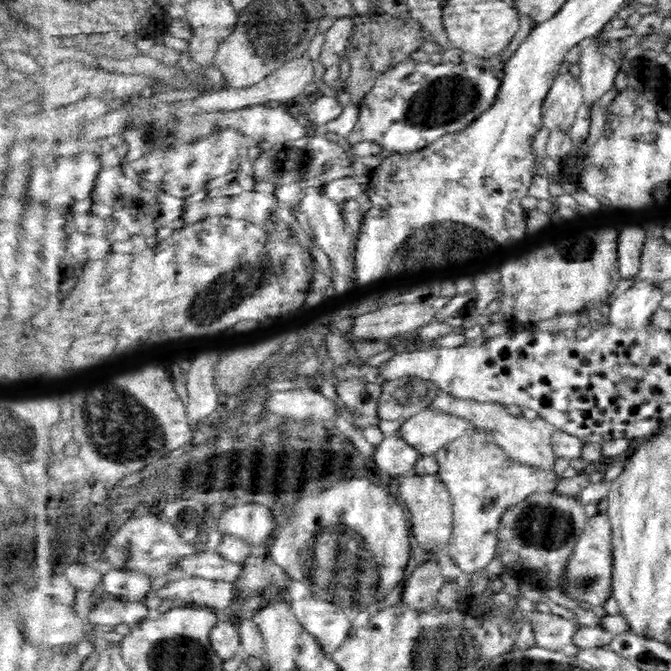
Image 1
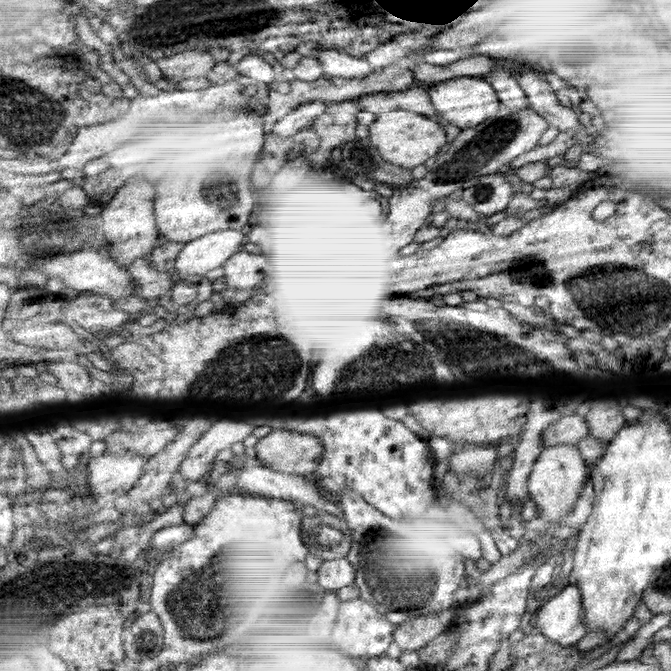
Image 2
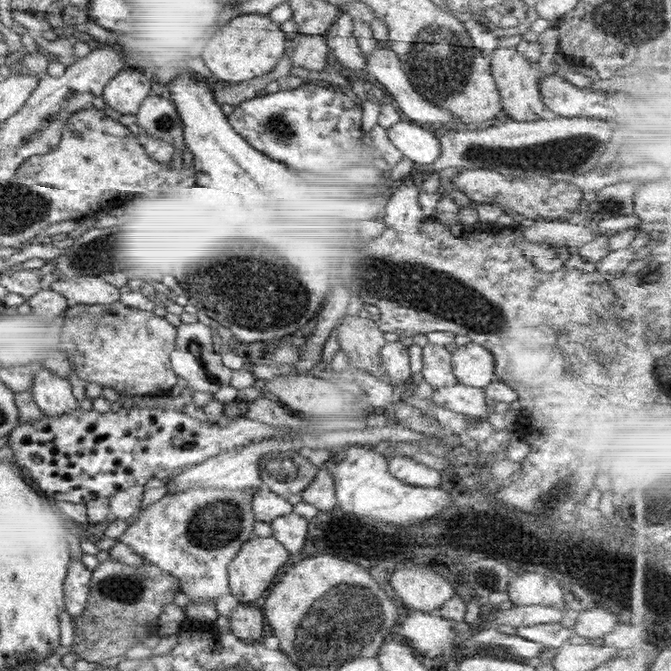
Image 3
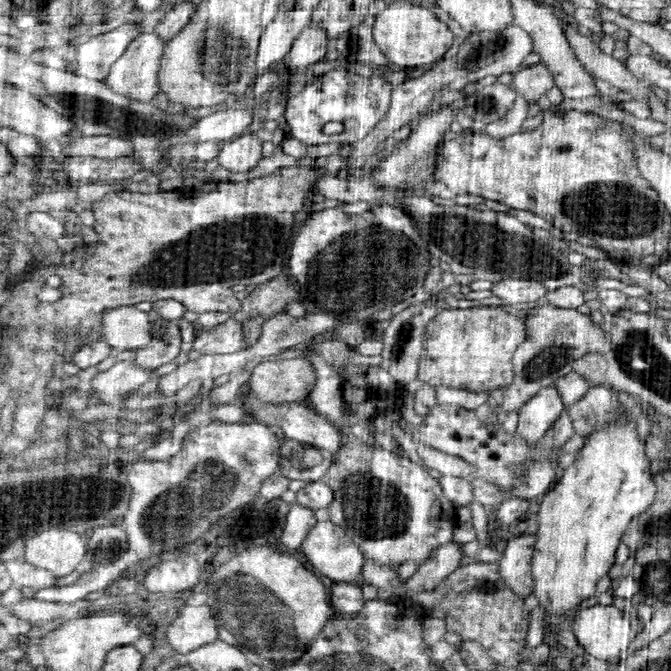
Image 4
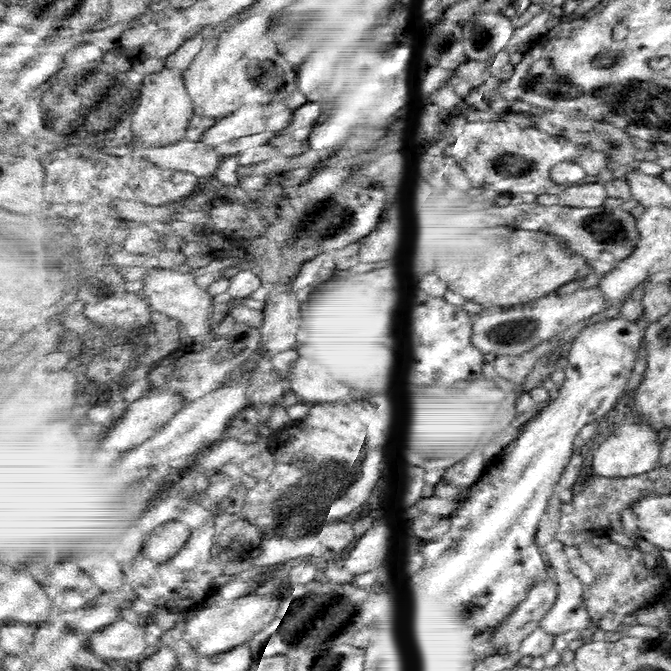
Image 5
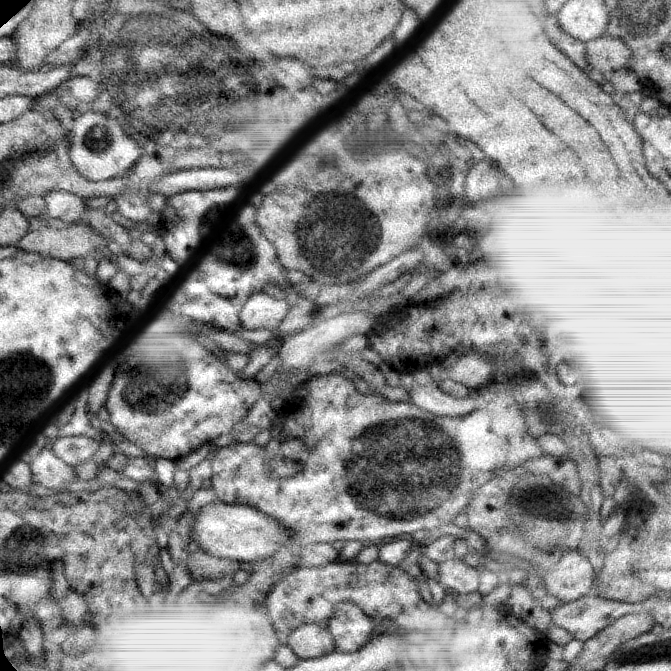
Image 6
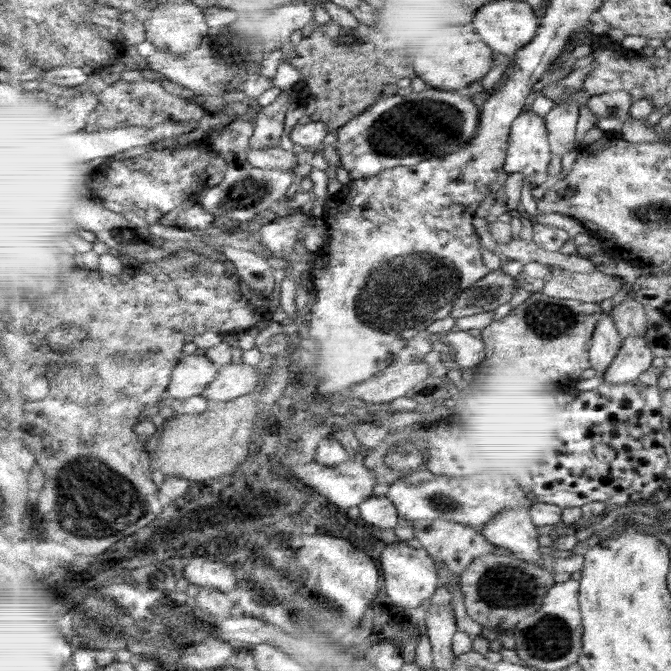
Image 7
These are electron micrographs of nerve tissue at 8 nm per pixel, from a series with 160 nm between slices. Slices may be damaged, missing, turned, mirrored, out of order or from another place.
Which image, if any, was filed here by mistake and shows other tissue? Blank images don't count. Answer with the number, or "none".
6

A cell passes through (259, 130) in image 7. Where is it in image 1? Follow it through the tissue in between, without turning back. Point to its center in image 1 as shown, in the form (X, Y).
(337, 38)

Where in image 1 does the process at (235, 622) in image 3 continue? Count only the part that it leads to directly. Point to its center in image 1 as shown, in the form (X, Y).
(422, 591)

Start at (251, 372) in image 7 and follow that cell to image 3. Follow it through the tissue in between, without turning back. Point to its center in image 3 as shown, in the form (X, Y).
(459, 400)

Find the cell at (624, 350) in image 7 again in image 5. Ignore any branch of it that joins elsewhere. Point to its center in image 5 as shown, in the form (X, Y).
(478, 575)

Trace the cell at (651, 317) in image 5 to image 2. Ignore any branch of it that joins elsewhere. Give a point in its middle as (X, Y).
(606, 417)

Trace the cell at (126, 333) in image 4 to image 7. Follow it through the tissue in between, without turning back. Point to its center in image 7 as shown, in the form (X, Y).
(193, 374)

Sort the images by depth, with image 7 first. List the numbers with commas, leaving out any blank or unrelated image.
7, 1, 3, 4, 2, 5

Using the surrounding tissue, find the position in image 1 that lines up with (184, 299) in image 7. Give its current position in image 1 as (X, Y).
(219, 280)

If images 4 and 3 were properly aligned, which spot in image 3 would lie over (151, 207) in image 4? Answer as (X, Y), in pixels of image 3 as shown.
(496, 239)

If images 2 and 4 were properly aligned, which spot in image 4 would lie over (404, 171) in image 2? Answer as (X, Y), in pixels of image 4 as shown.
(406, 66)

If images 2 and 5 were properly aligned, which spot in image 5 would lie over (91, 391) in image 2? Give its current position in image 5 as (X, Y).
(147, 249)

